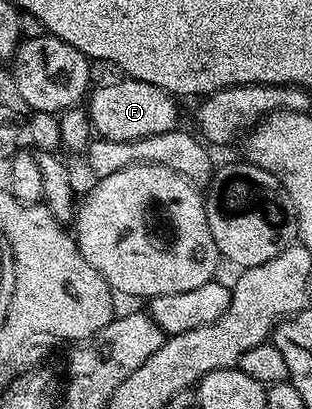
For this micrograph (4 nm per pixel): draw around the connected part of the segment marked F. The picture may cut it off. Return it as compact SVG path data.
M128 76L120 80L122 82L109 82L97 91L94 89L88 95L89 123L98 139L134 142L143 136L159 136L159 132L178 129L178 99L174 95L168 94L163 88L155 88L155 84L140 82Z

